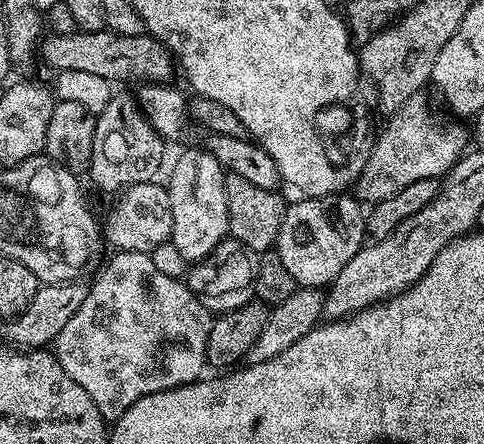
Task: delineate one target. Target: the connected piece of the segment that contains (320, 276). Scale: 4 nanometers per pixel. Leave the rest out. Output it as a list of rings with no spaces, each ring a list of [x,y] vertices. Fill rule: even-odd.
[[[347,192],[328,194],[325,198],[303,196],[298,200],[300,202],[295,202],[292,206],[290,203],[284,209],[273,250],[281,256],[281,264],[285,264],[289,276],[293,276],[293,280],[300,287],[326,288],[339,275],[341,268],[345,268],[345,264],[349,264],[349,260],[353,260],[353,256],[357,256],[357,252],[365,245],[365,235],[368,233],[365,206]]]

